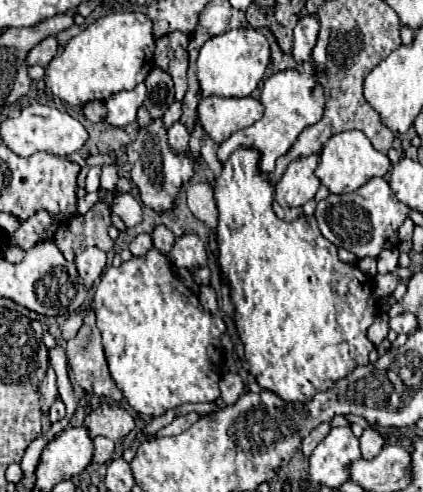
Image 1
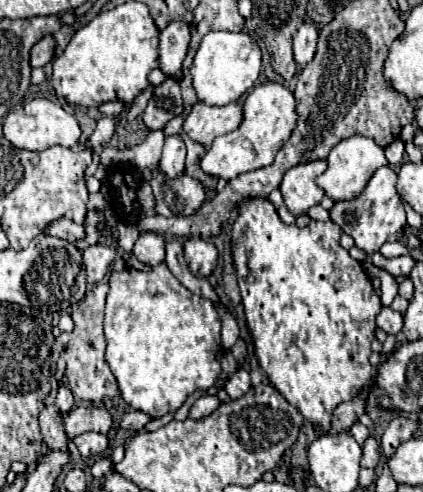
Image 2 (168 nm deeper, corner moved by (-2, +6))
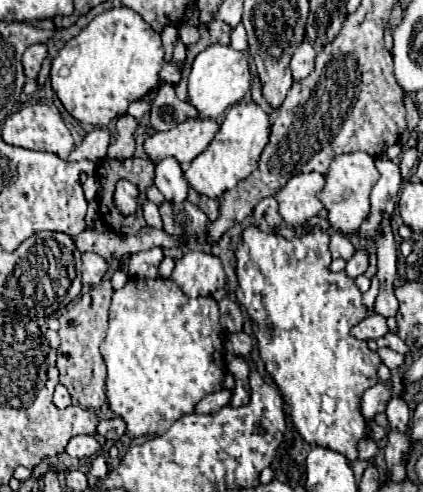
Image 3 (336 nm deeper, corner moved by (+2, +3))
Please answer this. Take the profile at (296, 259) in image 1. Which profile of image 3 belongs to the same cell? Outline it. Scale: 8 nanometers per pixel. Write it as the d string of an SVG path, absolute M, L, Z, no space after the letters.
M248 226L242 232L236 248L236 298L238 302L254 302L254 296L262 298L266 320L262 324L252 322L252 332L256 336L258 352L266 366L266 372L280 388L300 436L308 444L332 448L354 462L358 458L356 442L364 438L366 428L366 422L358 410L358 402L368 388L378 384L376 366L380 362L380 356L368 348L366 340L358 340L350 334L350 330L368 316L368 310L362 302L362 292L358 290L354 278L350 278L344 270L332 272L328 268L332 262L328 244L330 236L320 228L308 232L306 236L288 240L278 232L264 232L258 226Z

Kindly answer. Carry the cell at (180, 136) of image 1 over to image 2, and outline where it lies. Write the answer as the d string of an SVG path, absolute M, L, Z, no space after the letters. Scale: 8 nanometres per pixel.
M166 137L162 157L160 157L160 171L166 177L180 177L184 173L184 159L186 159L186 147L180 137Z

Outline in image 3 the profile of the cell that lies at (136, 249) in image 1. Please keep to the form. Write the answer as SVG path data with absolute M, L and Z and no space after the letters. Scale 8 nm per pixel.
M152 248L146 252L136 252L128 260L130 276L132 278L156 278L158 276L158 264L162 262L164 252L162 248Z

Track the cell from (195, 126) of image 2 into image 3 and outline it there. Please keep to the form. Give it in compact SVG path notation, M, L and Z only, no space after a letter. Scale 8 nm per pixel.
M188 118L186 122L170 128L168 132L156 132L144 142L144 150L150 160L158 162L166 156L174 156L182 168L186 168L220 130L220 122L212 118Z

